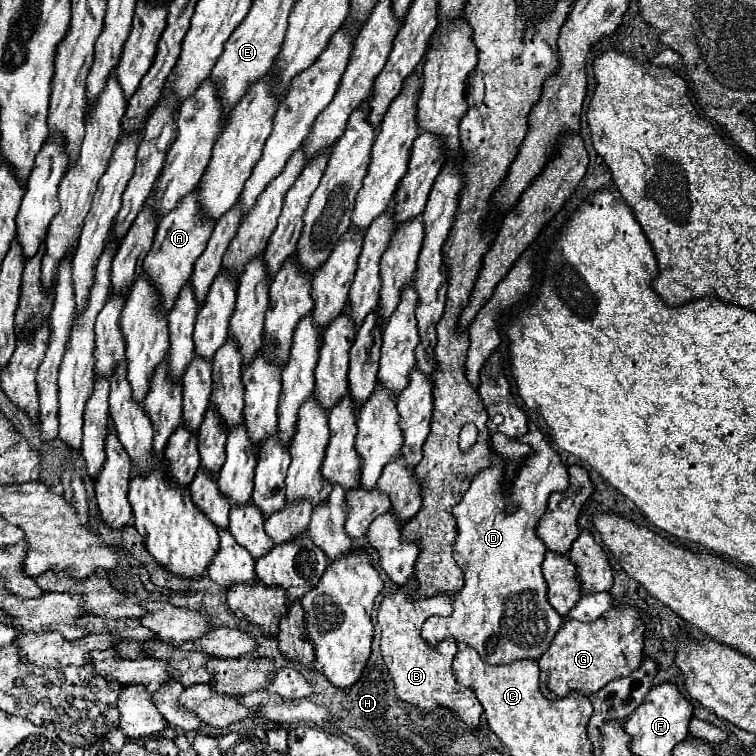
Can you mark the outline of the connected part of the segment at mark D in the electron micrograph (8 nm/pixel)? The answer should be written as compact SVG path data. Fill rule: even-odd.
M530 424L530 432L522 436L520 440L536 450L530 458L522 462L518 468L518 474L510 486L510 494L506 496L502 492L502 478L504 478L504 462L498 454L492 456L492 466L482 470L470 484L468 492L464 494L462 502L454 506L454 516L458 524L458 534L454 540L454 560L462 568L464 574L464 588L454 596L454 612L448 618L432 616L422 626L422 638L428 642L428 646L438 646L438 642L446 638L454 638L456 644L464 644L474 648L486 664L510 664L514 660L538 660L550 646L552 638L556 636L558 628L562 626L562 618L556 614L556 610L548 604L546 598L546 580L542 576L542 562L546 548L542 540L536 536L536 524L542 518L548 498L552 492L562 492L568 488L568 470L562 464L558 452L550 448L550 444L544 440L540 430ZM514 504L516 512L506 516L506 506Z

